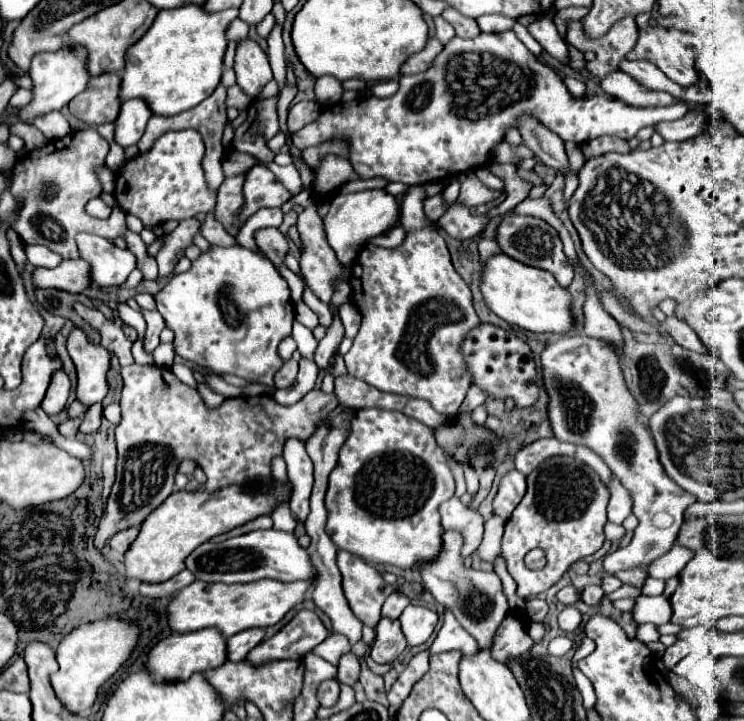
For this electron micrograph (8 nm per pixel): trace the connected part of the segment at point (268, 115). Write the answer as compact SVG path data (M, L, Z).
M276 97L270 99L258 99L250 105L246 121L236 129L232 147L242 153L252 153L258 159L272 161L274 153L266 147L266 141L272 139L280 127L278 127L278 115L276 115Z

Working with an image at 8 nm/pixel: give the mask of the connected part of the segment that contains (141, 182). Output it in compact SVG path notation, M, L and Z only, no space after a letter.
M168 131L164 133L154 147L138 155L132 161L126 161L116 177L116 201L127 214L140 217L144 227L164 223L168 219L190 219L196 213L208 213L216 205L216 193L206 187L202 161L204 143L198 131Z

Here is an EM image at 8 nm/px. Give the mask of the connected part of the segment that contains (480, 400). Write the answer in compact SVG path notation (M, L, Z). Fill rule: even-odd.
M472 385L468 390L462 405L460 406L458 412L458 419L462 417L461 415L462 413L472 411L476 407L483 404L486 398L487 398L486 393L484 393L479 387L476 387L476 385Z

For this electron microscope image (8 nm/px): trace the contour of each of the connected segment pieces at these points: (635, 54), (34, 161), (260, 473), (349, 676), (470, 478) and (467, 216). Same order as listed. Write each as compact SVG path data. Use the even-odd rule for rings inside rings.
M648 25L648 27L638 27L638 41L634 45L634 49L626 55L626 59L650 59L652 63L656 63L660 67L660 71L672 79L674 83L682 85L682 87L690 87L698 81L696 69L694 69L694 45L690 41L690 35L678 29L666 29L660 25Z
M96 129L72 131L66 137L68 137L68 147L62 147L60 141L50 141L42 149L30 151L24 159L16 163L14 169L16 173L12 171L11 193L14 197L22 197L26 201L22 215L14 225L14 231L22 237L26 245L44 245L60 253L64 259L78 257L74 235L80 231L102 235L108 241L114 241L116 237L125 237L127 247L136 256L137 268L142 271L144 279L156 279L158 277L156 259L148 255L148 246L140 235L128 229L126 213L122 209L116 207L106 221L86 213L88 201L102 193L98 169L104 167L104 159L110 151L110 143ZM48 183L56 187L56 193L50 199L44 199L46 195L42 195L42 191L46 191L44 187Z
M128 365L122 367L124 391L122 391L122 421L116 427L116 443L118 443L118 467L116 467L116 483L108 497L106 513L100 521L100 529L96 533L96 549L102 549L108 537L114 533L140 527L140 523L174 491L174 477L178 473L178 463L182 459L192 459L206 473L205 490L214 493L228 485L240 487L270 487L272 485L272 459L282 455L282 449L288 437L296 437L300 441L308 441L318 425L324 425L328 415L338 407L338 399L334 393L324 395L320 389L314 389L300 403L292 407L284 407L274 401L272 395L256 395L256 397L230 397L216 409L208 409L198 391L186 383L182 383L168 367L158 365Z
M344 653L344 657L338 663L338 679L346 685L354 685L358 681L360 663L354 653Z
M464 461L464 477L466 477L468 493L474 493L478 489L478 473L472 469L472 465L468 461Z
M456 205L454 209L450 209L448 213L444 213L438 223L442 225L442 229L450 235L456 237L460 241L466 241L470 237L474 237L476 233L480 233L486 223L488 223L488 215L472 215L466 207Z

